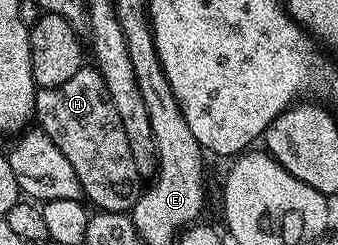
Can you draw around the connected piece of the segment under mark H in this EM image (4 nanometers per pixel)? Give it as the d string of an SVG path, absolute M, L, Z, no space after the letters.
M83 66L68 82L60 82L55 88L38 88L33 119L40 131L52 138L56 150L68 158L76 178L80 178L83 197L90 199L95 209L129 213L144 191L144 180L138 175L136 162L132 162L120 114L116 114L96 67Z

